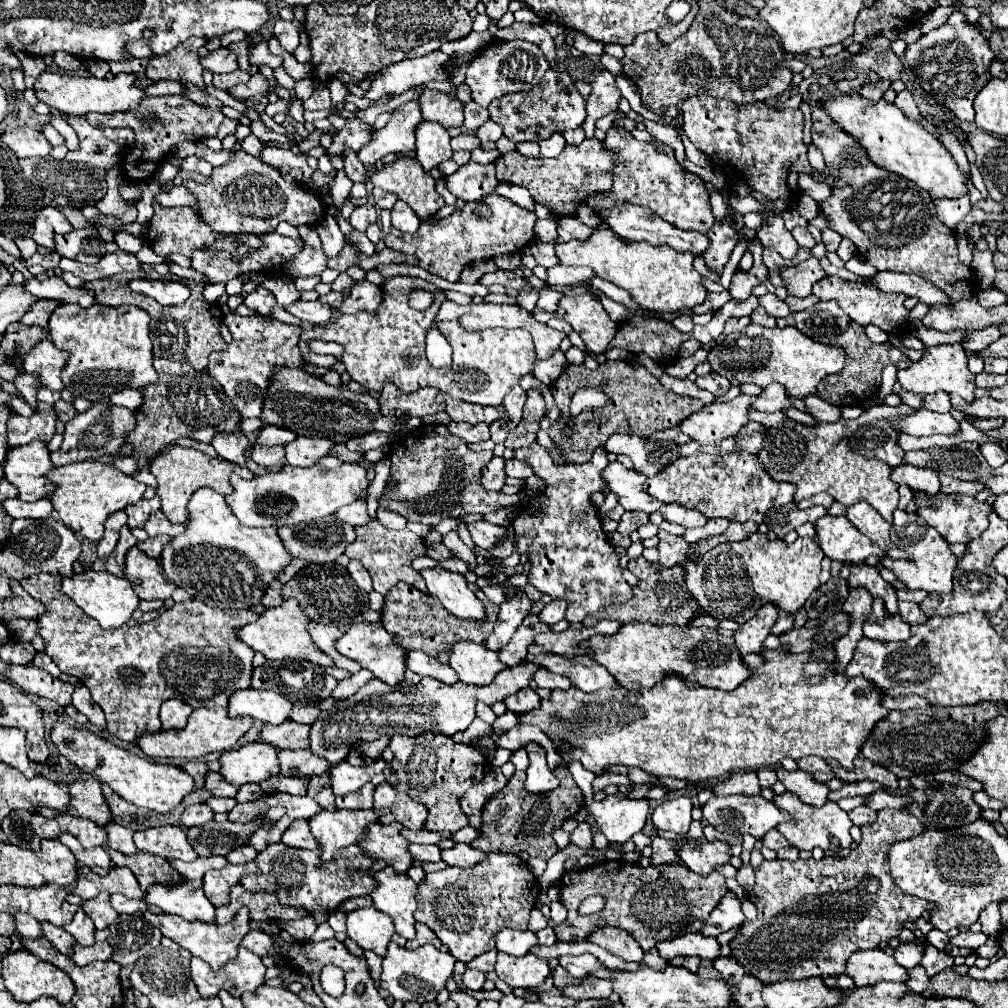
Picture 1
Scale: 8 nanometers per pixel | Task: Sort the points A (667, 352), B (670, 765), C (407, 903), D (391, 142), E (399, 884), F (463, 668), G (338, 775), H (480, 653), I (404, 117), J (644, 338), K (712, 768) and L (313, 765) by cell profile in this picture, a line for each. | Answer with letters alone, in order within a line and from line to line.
A J
B K
C E
D I
F H
G
L

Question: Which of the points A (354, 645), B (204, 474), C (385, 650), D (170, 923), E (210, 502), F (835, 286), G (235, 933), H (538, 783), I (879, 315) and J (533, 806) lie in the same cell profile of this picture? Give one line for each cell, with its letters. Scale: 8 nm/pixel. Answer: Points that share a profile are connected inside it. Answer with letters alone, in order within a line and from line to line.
A C
B
D G
E
F I
H
J

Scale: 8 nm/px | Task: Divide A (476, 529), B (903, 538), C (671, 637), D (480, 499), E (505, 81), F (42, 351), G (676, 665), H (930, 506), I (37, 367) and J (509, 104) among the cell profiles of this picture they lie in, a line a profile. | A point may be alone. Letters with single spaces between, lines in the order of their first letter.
A
B
C G
D
E
F I
H
J

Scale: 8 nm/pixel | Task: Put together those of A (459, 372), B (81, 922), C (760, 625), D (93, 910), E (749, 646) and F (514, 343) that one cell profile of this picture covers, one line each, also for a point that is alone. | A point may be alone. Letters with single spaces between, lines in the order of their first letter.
A F
B
C E
D

